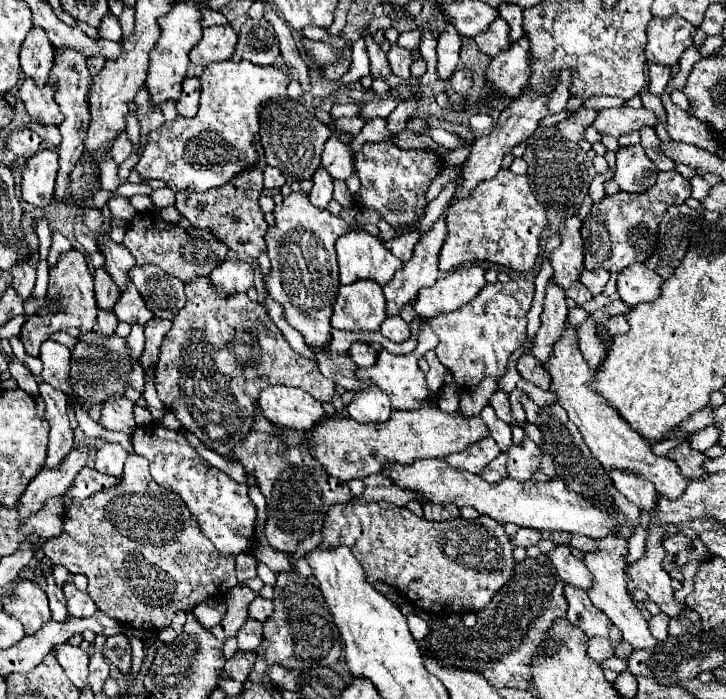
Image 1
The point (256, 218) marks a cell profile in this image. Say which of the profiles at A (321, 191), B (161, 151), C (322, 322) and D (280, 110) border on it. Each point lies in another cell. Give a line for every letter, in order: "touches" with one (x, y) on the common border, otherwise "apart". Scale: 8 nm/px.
A: apart
B: touches (232, 178)
C: touches (265, 241)
D: touches (263, 149)

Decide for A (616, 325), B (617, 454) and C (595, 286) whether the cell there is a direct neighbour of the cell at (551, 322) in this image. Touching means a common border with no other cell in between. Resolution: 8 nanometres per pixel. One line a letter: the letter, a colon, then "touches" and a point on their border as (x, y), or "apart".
A: apart
B: touches (553, 346)
C: apart

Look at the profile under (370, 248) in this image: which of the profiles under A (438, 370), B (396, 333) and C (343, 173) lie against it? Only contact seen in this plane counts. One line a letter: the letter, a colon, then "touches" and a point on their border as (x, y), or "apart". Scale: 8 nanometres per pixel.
A: apart
B: apart
C: apart

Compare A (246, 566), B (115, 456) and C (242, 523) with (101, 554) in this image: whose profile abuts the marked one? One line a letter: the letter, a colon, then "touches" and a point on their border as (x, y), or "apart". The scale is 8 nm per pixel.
A: touches (235, 571)
B: touches (123, 465)
C: touches (184, 503)

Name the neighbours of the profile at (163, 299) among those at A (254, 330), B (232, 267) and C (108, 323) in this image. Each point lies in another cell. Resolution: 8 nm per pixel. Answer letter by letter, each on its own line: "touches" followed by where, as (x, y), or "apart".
A: touches (184, 304)
B: apart
C: apart

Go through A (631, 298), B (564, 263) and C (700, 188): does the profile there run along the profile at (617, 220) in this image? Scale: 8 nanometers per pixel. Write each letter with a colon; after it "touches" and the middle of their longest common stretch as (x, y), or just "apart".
A: touches (629, 265)
B: touches (582, 243)
C: touches (690, 188)

